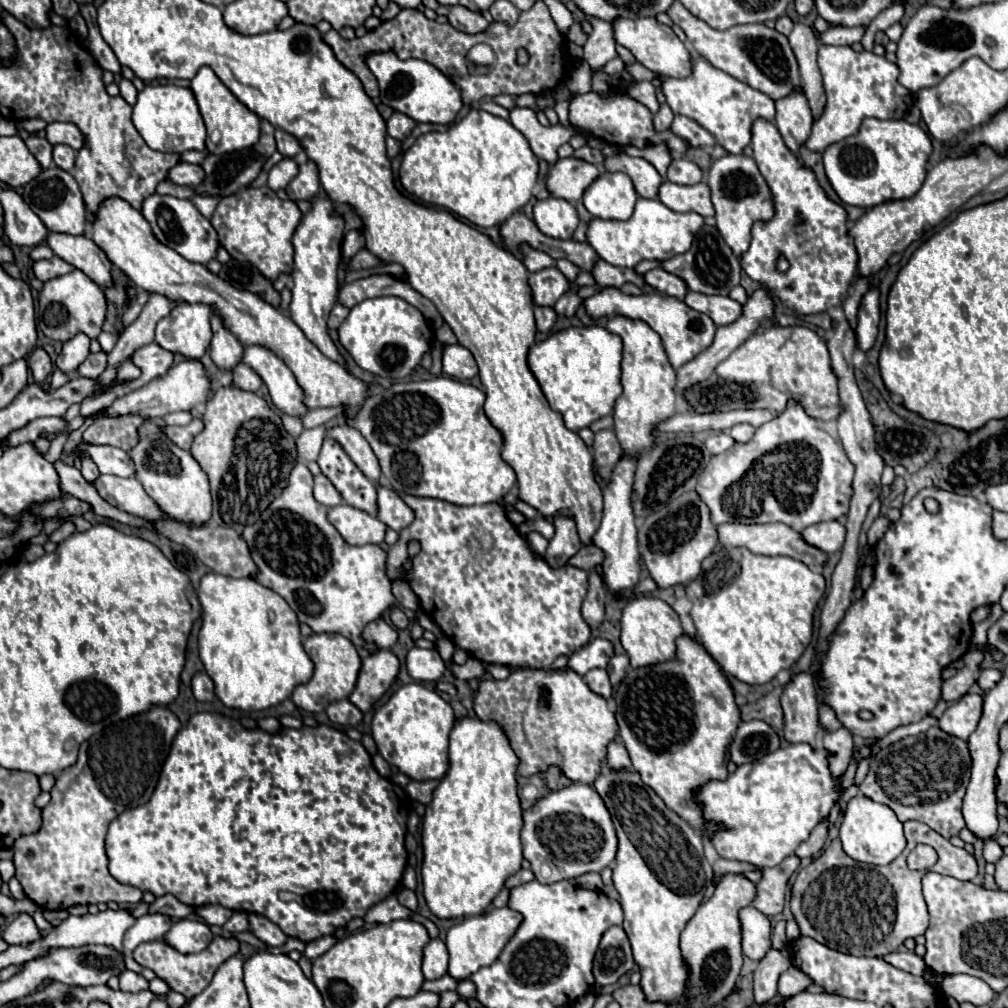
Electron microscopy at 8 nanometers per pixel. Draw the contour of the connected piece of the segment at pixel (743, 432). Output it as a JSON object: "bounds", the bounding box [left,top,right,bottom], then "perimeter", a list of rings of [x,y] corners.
{"bounds":[730,424,754,442],"perimeter":[[[736,424],[736,426],[730,430],[730,436],[732,436],[736,442],[748,442],[748,440],[754,436],[754,426],[750,426],[750,424]]]}

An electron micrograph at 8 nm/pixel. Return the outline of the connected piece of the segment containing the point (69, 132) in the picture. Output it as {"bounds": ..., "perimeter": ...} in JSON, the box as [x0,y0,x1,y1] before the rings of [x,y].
{"bounds":[46,122,84,150],"perimeter":[[[50,122],[46,126],[46,140],[52,146],[66,144],[72,146],[74,150],[80,150],[84,144],[84,136],[80,136],[80,130],[70,122]]]}

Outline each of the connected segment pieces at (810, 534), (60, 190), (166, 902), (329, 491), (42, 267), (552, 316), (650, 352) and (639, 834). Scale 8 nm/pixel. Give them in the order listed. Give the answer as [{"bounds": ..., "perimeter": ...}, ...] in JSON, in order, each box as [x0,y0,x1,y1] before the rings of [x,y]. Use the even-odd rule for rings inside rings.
[{"bounds":[802,520,846,554],"perimeter":[[[830,520],[830,522],[820,522],[814,526],[808,526],[802,532],[802,536],[804,536],[804,540],[808,540],[808,544],[812,544],[828,554],[834,554],[844,544],[846,528],[838,520]]]},{"bounds":[22,166,86,234],"perimeter":[[[58,166],[42,170],[32,182],[28,182],[22,188],[22,196],[26,204],[40,216],[40,220],[46,224],[52,232],[72,232],[72,234],[84,234],[86,228],[86,208],[84,198],[78,188],[78,182],[74,176]]]},{"bounds":[149,894,193,919],"perimeter":[[[166,894],[163,897],[156,898],[149,908],[149,913],[160,912],[175,919],[186,918],[192,914],[193,911],[193,907],[181,903],[172,894]]]},{"bounds":[314,474,342,506],"perimeter":[[[318,474],[318,476],[316,476],[314,498],[316,498],[318,502],[322,502],[324,506],[338,506],[338,504],[342,504],[340,492],[334,488],[334,484],[332,484],[324,474]]]},{"bounds":[32,256,74,282],"perimeter":[[[54,256],[54,258],[50,258],[50,260],[38,260],[38,262],[34,262],[32,270],[34,270],[34,276],[36,276],[38,280],[46,282],[46,280],[52,280],[52,278],[56,278],[56,276],[62,276],[62,274],[72,272],[74,266],[68,264],[66,260],[60,260],[58,256]]]},{"bounds":[534,306,558,332],"perimeter":[[[542,306],[534,308],[534,316],[536,316],[536,326],[538,326],[540,332],[548,332],[558,318],[554,308],[542,308]]]},{"bounds":[606,316,676,456],"perimeter":[[[612,316],[608,318],[606,330],[622,338],[622,396],[614,406],[614,432],[620,440],[620,446],[624,448],[624,454],[636,456],[642,448],[652,446],[652,424],[656,424],[656,420],[666,420],[672,416],[672,412],[676,412],[676,372],[668,362],[660,336],[646,322],[626,316]]]},{"bounds":[592,764,712,1002],"perimeter":[[[606,764],[592,782],[604,800],[618,836],[612,880],[624,910],[624,932],[640,966],[640,986],[648,1000],[682,1002],[688,968],[680,956],[680,932],[694,916],[712,880],[712,868],[704,858],[702,836],[672,812],[662,798],[640,780],[636,770],[614,770]]]}]

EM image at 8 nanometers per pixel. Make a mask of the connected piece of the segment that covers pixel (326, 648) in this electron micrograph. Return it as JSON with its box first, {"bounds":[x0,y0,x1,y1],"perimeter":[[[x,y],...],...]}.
{"bounds":[292,634,362,712],"perimeter":[[[312,634],[304,640],[304,650],[314,662],[314,676],[308,684],[296,686],[292,694],[294,704],[306,712],[318,712],[318,704],[326,708],[330,702],[348,698],[356,686],[358,672],[362,666],[356,646],[342,634]]]}

